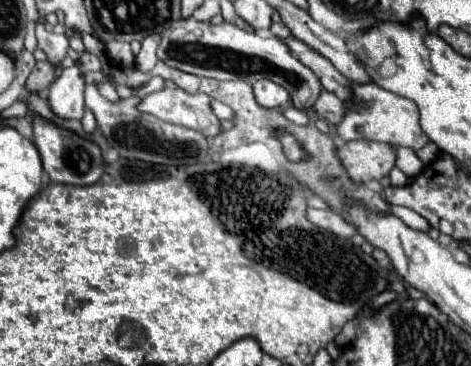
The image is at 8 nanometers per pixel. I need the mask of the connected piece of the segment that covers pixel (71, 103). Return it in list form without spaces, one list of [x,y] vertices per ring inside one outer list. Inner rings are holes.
[[[92,53],[80,55],[80,65],[62,69],[62,75],[48,87],[50,109],[60,119],[82,119],[84,115],[84,79],[82,73],[100,71],[100,61]]]

